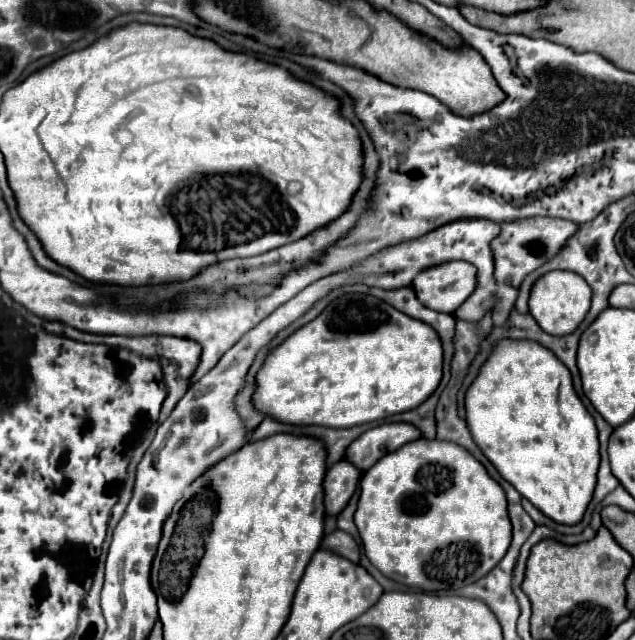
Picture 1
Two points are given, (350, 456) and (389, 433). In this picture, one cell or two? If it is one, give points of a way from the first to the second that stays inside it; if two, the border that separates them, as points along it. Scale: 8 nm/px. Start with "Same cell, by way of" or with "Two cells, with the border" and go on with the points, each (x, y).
Same cell, by way of (365, 442)

